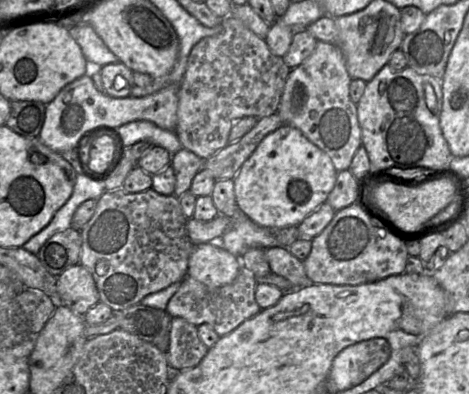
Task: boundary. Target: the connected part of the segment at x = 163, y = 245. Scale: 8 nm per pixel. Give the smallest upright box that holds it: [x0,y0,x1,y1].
[80,188,194,312]

